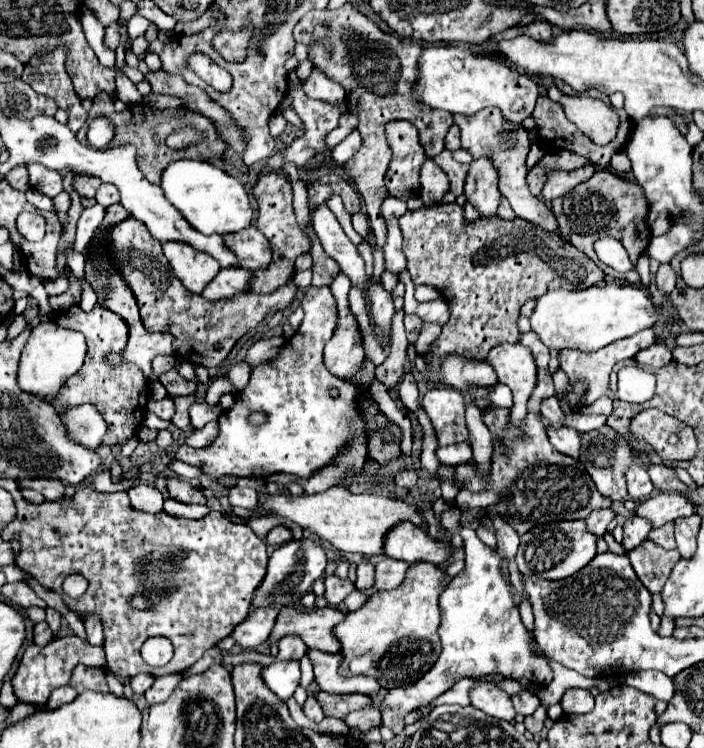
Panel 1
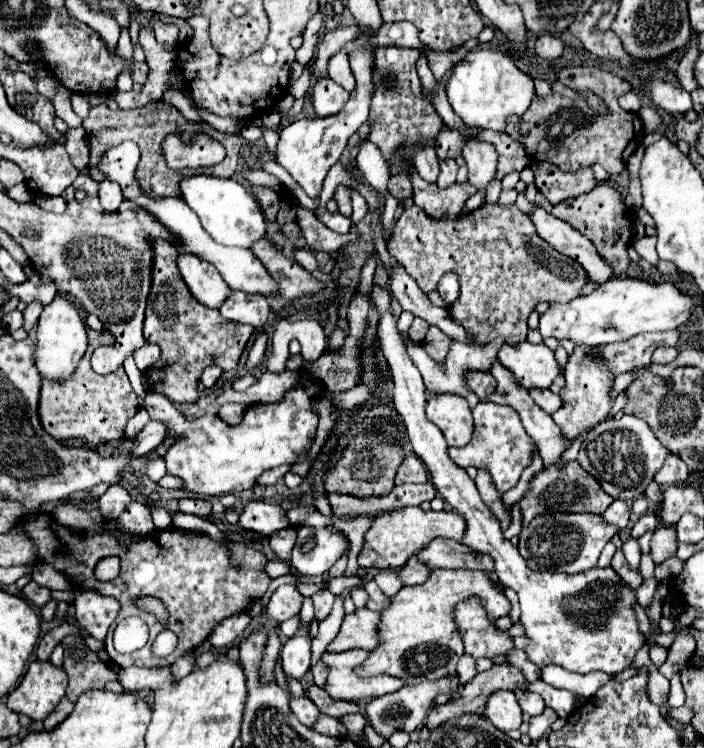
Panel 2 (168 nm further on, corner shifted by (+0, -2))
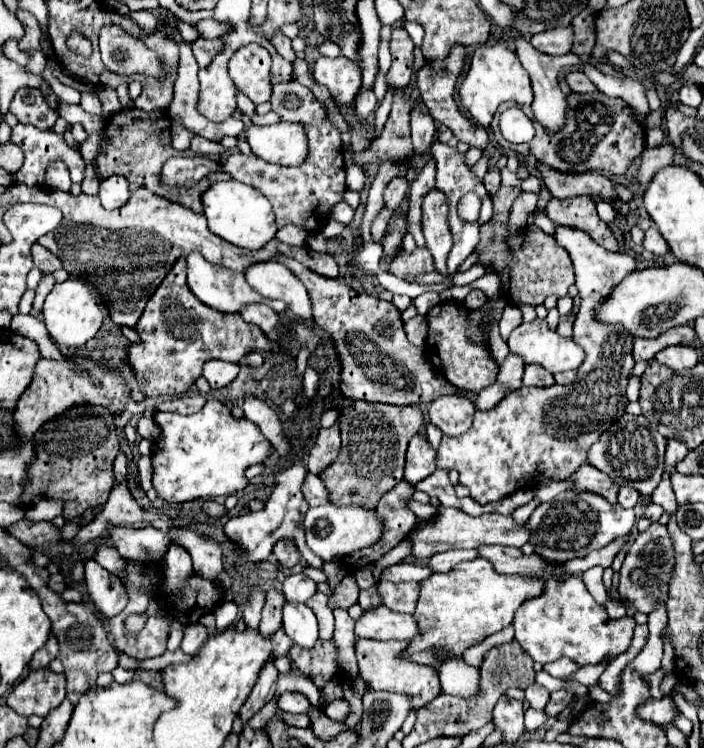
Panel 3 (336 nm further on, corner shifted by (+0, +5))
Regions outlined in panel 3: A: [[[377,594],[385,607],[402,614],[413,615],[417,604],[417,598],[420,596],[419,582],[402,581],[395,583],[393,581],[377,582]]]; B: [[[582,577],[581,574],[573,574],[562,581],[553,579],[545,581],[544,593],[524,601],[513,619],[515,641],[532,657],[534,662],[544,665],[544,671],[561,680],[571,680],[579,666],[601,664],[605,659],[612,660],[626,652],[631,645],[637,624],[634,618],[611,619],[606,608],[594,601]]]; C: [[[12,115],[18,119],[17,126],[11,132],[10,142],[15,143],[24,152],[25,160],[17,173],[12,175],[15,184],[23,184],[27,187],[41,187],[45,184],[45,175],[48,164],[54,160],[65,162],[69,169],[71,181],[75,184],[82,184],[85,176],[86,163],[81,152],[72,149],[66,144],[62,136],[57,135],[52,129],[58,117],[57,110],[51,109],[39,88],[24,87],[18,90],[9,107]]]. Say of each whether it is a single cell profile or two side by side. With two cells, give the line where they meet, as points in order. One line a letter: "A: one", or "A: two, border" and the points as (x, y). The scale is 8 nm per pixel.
A: one
B: two, border (544, 665), (558, 658), (567, 657), (578, 666)
C: two, border (18, 122), (29, 123), (40, 129), (51, 129)

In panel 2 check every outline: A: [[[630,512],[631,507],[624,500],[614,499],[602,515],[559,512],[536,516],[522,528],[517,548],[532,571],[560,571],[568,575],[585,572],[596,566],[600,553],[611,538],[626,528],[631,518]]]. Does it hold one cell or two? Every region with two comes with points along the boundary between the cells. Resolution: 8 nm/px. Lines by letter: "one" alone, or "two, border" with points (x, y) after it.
A: two, border (601, 515), (606, 523), (613, 524), (619, 530)

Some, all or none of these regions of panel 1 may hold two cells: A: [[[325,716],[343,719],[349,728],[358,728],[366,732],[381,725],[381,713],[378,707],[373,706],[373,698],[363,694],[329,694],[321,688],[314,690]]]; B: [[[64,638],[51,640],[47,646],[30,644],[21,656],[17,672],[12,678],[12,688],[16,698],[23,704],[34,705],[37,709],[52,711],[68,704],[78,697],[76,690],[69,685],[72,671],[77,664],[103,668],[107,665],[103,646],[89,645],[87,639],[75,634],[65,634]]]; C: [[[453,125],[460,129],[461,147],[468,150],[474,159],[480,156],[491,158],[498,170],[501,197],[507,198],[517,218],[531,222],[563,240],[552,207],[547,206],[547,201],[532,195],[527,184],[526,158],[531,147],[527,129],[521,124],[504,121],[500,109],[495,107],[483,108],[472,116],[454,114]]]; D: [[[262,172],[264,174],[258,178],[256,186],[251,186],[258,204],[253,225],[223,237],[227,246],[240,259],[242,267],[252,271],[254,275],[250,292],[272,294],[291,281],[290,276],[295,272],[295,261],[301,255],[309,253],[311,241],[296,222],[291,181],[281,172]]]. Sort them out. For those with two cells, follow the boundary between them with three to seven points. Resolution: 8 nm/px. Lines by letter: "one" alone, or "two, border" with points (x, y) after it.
A: two, border (372, 706), (367, 705), (363, 708), (357, 708), (342, 718)
B: two, border (68, 685), (64, 684), (56, 687), (49, 695), (44, 707)
C: one
D: two, border (252, 225), (268, 240), (271, 248), (269, 264), (265, 268), (252, 271)

